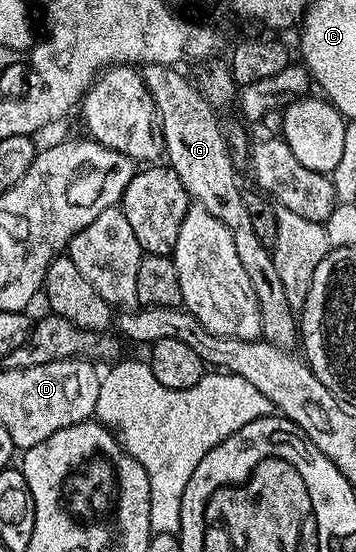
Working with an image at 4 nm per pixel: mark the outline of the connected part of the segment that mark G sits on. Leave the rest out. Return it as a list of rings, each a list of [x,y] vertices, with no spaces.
[[[149,64],[142,69],[145,86],[151,92],[159,111],[166,163],[177,174],[177,178],[181,178],[181,186],[185,186],[188,197],[194,203],[201,204],[205,210],[209,210],[209,214],[213,214],[213,218],[217,218],[217,222],[221,222],[221,226],[225,226],[225,230],[233,234],[233,247],[237,250],[237,259],[241,262],[241,266],[245,266],[245,274],[249,274],[253,294],[257,294],[263,327],[262,339],[268,340],[270,344],[278,348],[294,349],[294,344],[296,347],[301,340],[297,312],[296,309],[289,306],[289,301],[286,300],[285,286],[282,285],[281,277],[277,274],[277,266],[273,266],[271,248],[263,244],[261,238],[257,238],[257,233],[253,230],[243,197],[245,188],[244,185],[239,185],[239,172],[235,169],[233,160],[235,158],[228,137],[226,135],[223,137],[223,128],[219,125],[220,113],[204,98],[198,87],[192,81],[190,84],[179,71],[178,67],[170,64]]]

